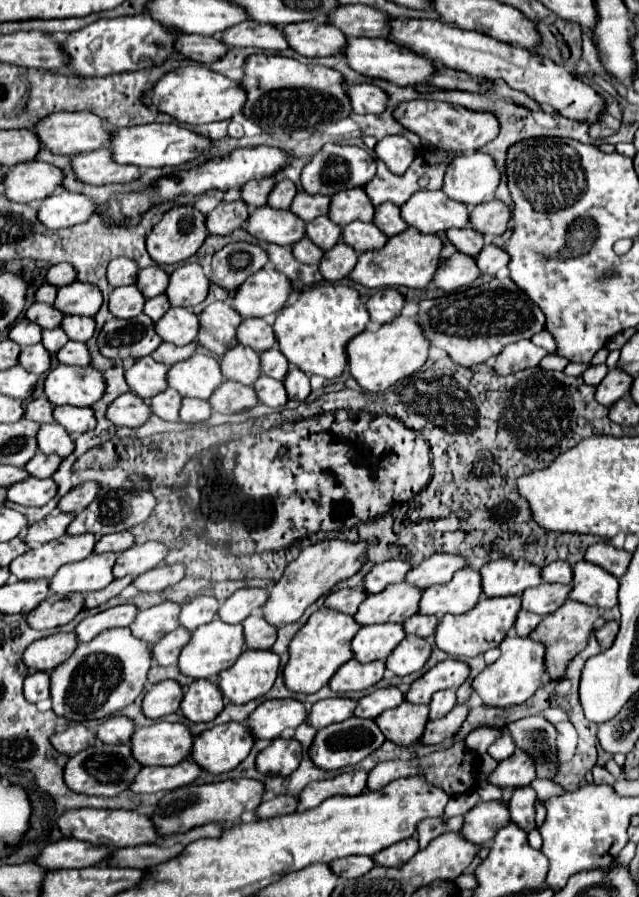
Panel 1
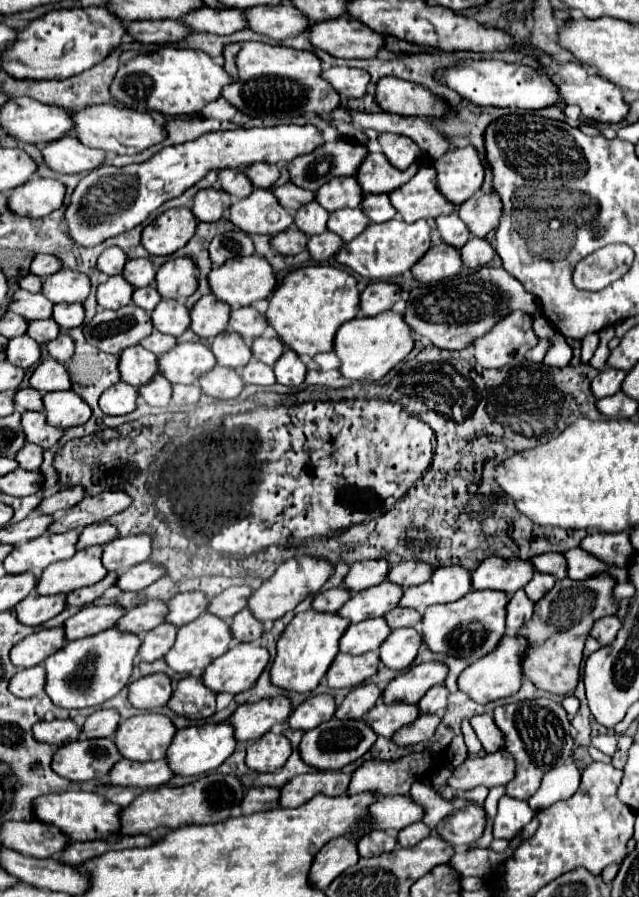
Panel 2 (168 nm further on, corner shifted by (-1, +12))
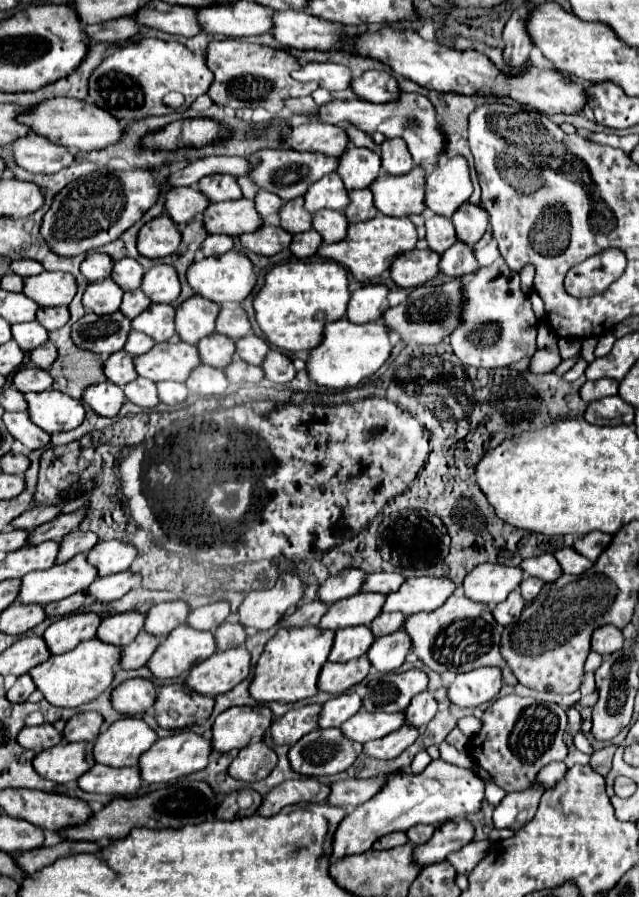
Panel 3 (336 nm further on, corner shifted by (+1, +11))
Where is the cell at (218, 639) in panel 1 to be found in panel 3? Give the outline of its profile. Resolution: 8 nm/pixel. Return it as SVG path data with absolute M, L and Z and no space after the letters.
M188 623L176 627L150 657L148 667L156 677L172 679L188 673L196 663L216 653L216 639L210 631L198 631Z

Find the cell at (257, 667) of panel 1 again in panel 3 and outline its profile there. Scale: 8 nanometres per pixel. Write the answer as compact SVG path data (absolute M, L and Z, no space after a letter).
M244 647L218 651L212 657L196 663L186 683L196 693L216 697L234 689L250 675L250 659L250 651Z

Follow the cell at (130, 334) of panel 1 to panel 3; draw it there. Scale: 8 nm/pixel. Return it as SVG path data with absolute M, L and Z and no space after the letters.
M120 311L110 315L86 313L72 325L72 339L80 349L112 355L122 351L130 331L132 319L122 315Z

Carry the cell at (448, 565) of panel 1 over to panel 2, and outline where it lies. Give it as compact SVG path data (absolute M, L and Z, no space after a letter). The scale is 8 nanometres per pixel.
M400 562L390 568L386 578L402 588L410 588L410 586L424 584L432 572L434 572L434 566L426 562Z

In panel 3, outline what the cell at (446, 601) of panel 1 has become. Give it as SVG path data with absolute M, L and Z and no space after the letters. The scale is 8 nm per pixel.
M410 577L396 593L388 595L382 611L400 611L404 615L432 611L444 605L454 589L456 583L448 577Z

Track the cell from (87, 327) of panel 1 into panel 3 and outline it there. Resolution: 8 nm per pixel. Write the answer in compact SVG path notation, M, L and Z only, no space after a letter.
M52 307L52 309L38 309L38 315L36 319L48 329L48 331L54 331L54 329L60 329L64 327L68 321L70 321L70 311L68 307Z

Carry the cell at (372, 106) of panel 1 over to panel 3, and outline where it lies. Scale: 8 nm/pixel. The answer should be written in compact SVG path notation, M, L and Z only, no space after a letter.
M308 63L300 71L292 73L298 81L316 81L328 91L346 91L352 83L352 73L344 65L334 63Z

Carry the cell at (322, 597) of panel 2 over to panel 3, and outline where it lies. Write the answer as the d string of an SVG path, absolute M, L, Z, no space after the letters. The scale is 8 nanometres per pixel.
M314 599L312 603L298 607L294 613L288 613L284 617L284 623L286 625L296 625L296 627L302 627L302 625L318 625L326 611L328 611L328 605L324 601L320 601L320 599Z

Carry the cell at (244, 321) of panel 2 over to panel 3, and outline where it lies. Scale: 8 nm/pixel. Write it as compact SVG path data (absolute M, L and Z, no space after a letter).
M222 303L220 306L220 315L216 319L216 333L228 335L232 339L238 339L238 335L250 335L252 325L242 309L241 303Z

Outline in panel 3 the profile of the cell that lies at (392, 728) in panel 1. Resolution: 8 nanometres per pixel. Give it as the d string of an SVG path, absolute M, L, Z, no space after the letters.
M360 711L342 725L342 731L346 737L350 737L358 743L368 743L368 741L380 739L380 737L386 737L388 733L396 731L402 725L404 725L404 713Z

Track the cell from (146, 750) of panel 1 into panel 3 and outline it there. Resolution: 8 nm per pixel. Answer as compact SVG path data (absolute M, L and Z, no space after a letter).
M124 717L112 723L100 737L94 741L96 763L110 767L138 765L140 755L148 751L158 741L154 729L148 727L146 721Z

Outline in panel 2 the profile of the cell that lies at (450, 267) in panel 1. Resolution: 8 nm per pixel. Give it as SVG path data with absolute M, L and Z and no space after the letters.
M448 244L432 246L418 264L414 264L412 276L418 282L430 284L430 282L440 282L444 278L450 278L462 270L462 260L456 248Z

